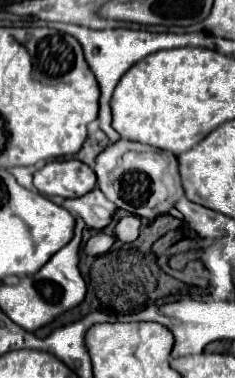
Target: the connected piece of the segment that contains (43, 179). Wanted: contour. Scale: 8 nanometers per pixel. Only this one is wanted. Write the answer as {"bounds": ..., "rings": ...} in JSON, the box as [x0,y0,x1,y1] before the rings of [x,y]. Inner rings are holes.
{"bounds":[34,161,96,199],"rings":[[[52,161],[34,173],[34,185],[40,193],[60,195],[64,199],[80,197],[94,189],[96,175],[82,161]]]}

